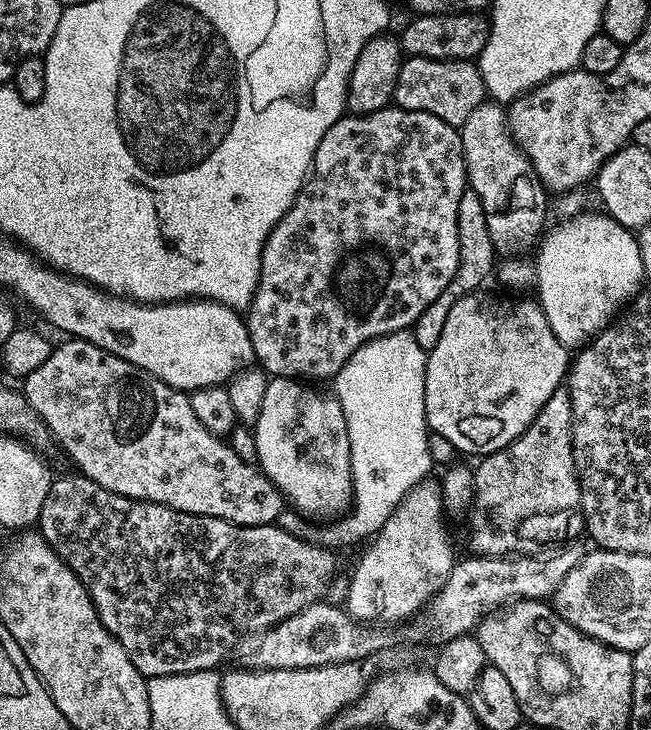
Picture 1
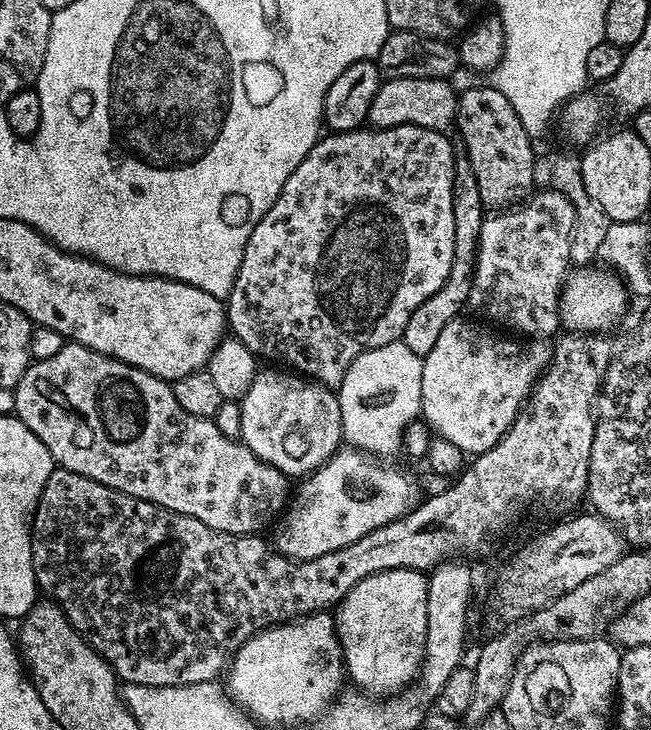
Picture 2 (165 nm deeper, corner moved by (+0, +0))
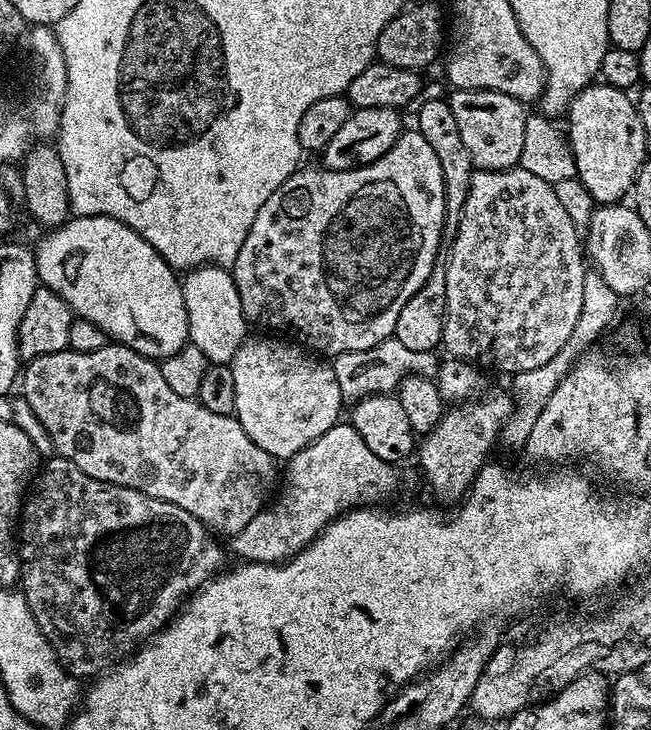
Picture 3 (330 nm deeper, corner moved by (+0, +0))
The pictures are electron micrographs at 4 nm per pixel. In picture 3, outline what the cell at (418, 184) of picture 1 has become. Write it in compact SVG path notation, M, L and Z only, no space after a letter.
M408 130L401 131L398 142L394 142L394 146L390 146L390 150L386 150L386 154L382 154L382 158L375 160L373 164L362 164L358 168L347 168L341 172L335 172L333 168L325 168L323 166L317 166L317 168L304 168L292 173L292 177L286 182L282 182L282 186L278 190L274 190L274 194L270 194L270 198L262 206L262 210L258 210L258 218L254 218L254 226L250 226L250 234L246 234L246 242L242 246L242 250L238 250L238 258L236 263L232 265L230 271L234 282L238 286L238 298L242 298L242 310L244 316L248 320L249 325L255 326L256 324L260 328L265 328L265 333L279 334L281 337L287 338L289 341L295 342L303 346L307 351L313 354L319 354L324 358L332 358L328 356L340 356L345 354L355 354L357 352L365 352L371 348L376 348L383 340L389 339L396 331L396 323L398 318L402 314L402 308L406 306L408 302L416 294L429 279L434 276L436 271L436 255L440 252L440 239L444 236L444 203L446 203L446 197L444 194L444 179L442 178L442 162L438 162L438 154L434 154L434 149L430 147L430 142L426 142L426 138L420 131Z

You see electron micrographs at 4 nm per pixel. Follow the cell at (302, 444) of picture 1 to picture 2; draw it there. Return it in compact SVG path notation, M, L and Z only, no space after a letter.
M268 368L257 371L256 377L248 388L248 393L240 400L242 410L242 430L239 439L259 460L273 464L278 471L289 478L303 477L312 473L329 460L342 444L342 414L339 395L329 385L319 383L288 370L275 372Z

